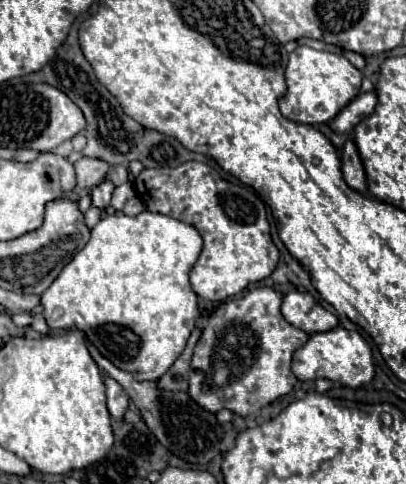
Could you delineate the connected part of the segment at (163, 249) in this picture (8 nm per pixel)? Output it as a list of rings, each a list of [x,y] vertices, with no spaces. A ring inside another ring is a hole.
[[[117,212],[113,216],[107,216],[101,222],[97,222],[97,226],[91,230],[91,238],[85,244],[85,248],[75,254],[75,258],[61,270],[57,280],[41,294],[41,304],[45,308],[43,316],[45,316],[47,324],[49,324],[49,328],[79,328],[79,330],[83,330],[87,334],[87,338],[99,348],[99,352],[107,360],[111,360],[117,368],[131,372],[135,380],[159,380],[173,366],[177,356],[185,350],[187,338],[189,338],[189,334],[195,328],[195,322],[199,318],[197,294],[193,292],[193,288],[189,284],[189,272],[195,266],[201,250],[203,250],[203,238],[197,232],[197,228],[193,228],[191,224],[185,224],[181,220],[175,220],[171,216],[153,214],[153,212],[141,212],[137,216],[127,216],[127,214],[119,214]]]

